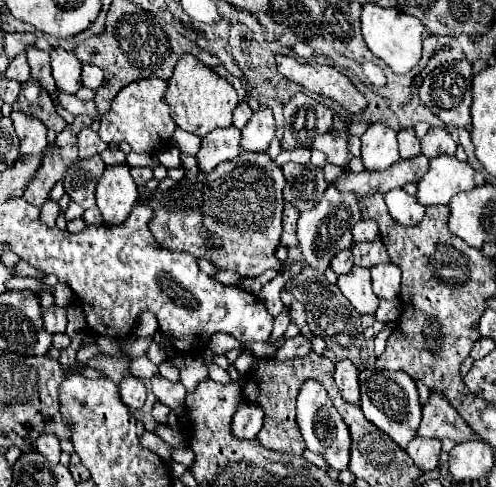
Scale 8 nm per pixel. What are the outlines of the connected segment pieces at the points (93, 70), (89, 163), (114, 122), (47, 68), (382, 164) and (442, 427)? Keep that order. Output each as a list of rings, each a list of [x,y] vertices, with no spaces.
[[[83,65],[81,83],[83,83],[83,87],[89,87],[89,89],[95,91],[103,83],[103,71],[95,65]]]
[[[95,155],[91,159],[79,159],[65,173],[65,179],[63,179],[65,191],[83,209],[95,207],[95,185],[97,185],[105,167],[101,157]]]
[[[141,79],[133,81],[119,91],[113,99],[109,113],[101,119],[99,137],[105,143],[129,143],[135,153],[161,153],[173,145],[173,133],[177,125],[169,115],[169,105],[165,103],[167,81],[161,79]]]
[[[35,45],[27,47],[27,59],[29,59],[29,65],[31,65],[31,77],[37,79],[47,91],[49,95],[55,93],[55,81],[51,77],[51,65],[49,65],[49,53],[47,51],[41,51],[37,49]]]
[[[371,123],[361,137],[361,159],[367,169],[387,169],[399,161],[397,131],[383,123]]]
[[[429,391],[427,403],[423,405],[423,421],[419,425],[417,435],[427,439],[449,437],[455,443],[463,443],[473,435],[473,431],[443,397],[445,395],[441,395],[439,391]]]

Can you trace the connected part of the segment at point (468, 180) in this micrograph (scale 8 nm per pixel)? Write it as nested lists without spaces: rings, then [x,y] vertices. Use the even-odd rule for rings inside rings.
[[[435,157],[419,181],[417,201],[421,205],[447,205],[453,195],[475,187],[475,169],[457,157]]]

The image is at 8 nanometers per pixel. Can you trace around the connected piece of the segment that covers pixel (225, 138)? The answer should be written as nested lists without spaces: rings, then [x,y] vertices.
[[[235,125],[227,129],[213,129],[209,135],[203,137],[201,151],[197,153],[199,169],[211,171],[225,159],[235,159],[239,153],[241,153],[239,129]]]

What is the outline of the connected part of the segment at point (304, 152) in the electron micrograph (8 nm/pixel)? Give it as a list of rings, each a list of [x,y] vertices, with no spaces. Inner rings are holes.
[[[297,147],[297,149],[291,149],[291,151],[283,151],[275,163],[277,165],[283,165],[287,161],[293,161],[293,163],[307,163],[311,157],[311,149],[305,149],[305,147]]]

